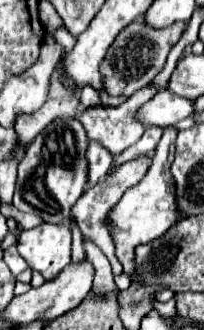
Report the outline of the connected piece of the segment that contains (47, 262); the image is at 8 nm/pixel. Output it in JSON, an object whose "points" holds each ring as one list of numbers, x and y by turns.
{"points":[[39,224,31,230,23,230,17,240,17,250,25,262,43,274,45,280,53,280,71,262,71,232,63,224]]}

